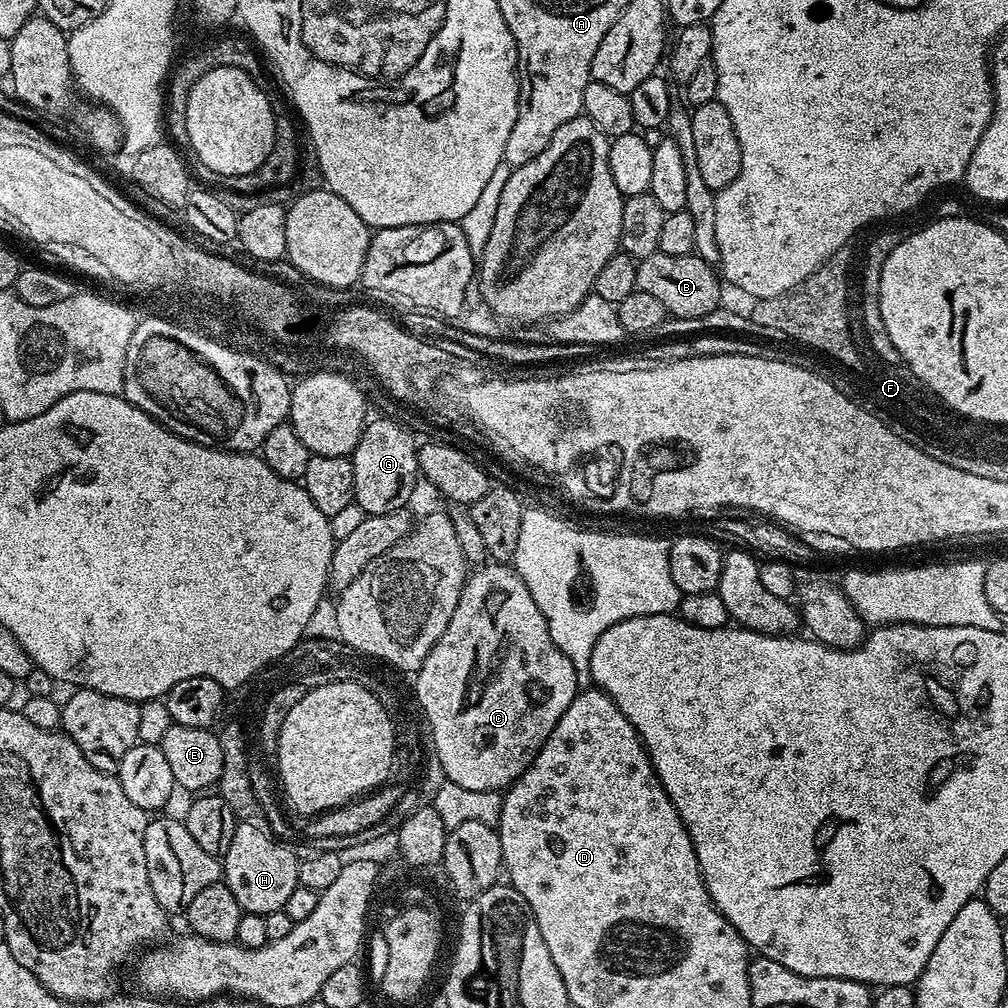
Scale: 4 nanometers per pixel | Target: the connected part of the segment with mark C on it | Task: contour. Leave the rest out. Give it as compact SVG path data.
M484 562L477 568L480 569L477 572L475 569L464 582L464 589L458 598L458 606L454 606L454 618L450 618L450 626L442 630L442 638L438 638L434 650L426 654L422 666L415 673L414 695L419 704L419 711L424 712L425 718L428 719L426 728L432 735L432 742L436 747L438 762L441 763L444 771L445 781L457 783L465 790L503 793L534 762L534 758L550 738L554 726L558 726L558 718L562 718L562 714L566 714L566 706L574 702L578 691L578 685L576 685L578 673L576 667L570 662L570 658L566 658L566 654L562 654L562 650L554 646L550 638L550 630L546 626L546 618L542 618L542 610L538 610L538 602L534 602L530 590L526 590L526 582L522 582L515 567L504 562Z

